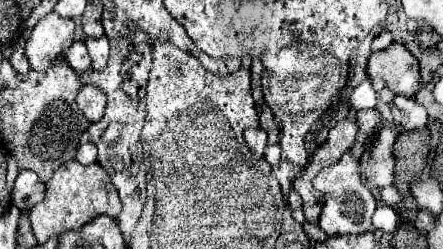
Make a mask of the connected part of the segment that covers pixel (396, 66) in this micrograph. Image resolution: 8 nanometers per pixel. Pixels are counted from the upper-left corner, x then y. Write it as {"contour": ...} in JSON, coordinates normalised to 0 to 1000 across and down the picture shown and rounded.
{"contour":[[[887,169],[869,201],[837,217],[828,297],[865,313],[892,378],[910,386],[937,386],[950,345],[946,257],[937,225],[910,177],[896,169]]]}

